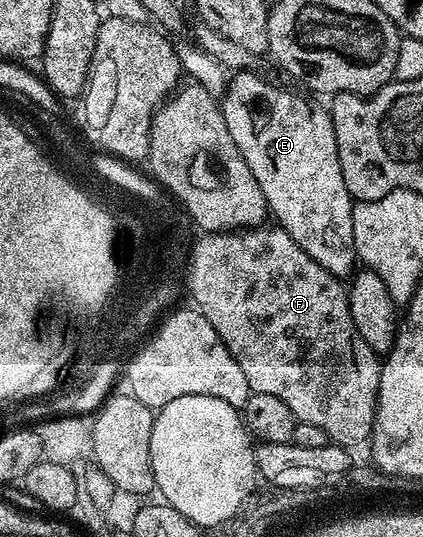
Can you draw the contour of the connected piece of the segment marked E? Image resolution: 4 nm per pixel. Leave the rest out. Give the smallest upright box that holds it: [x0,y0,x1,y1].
[222,69,358,281]

